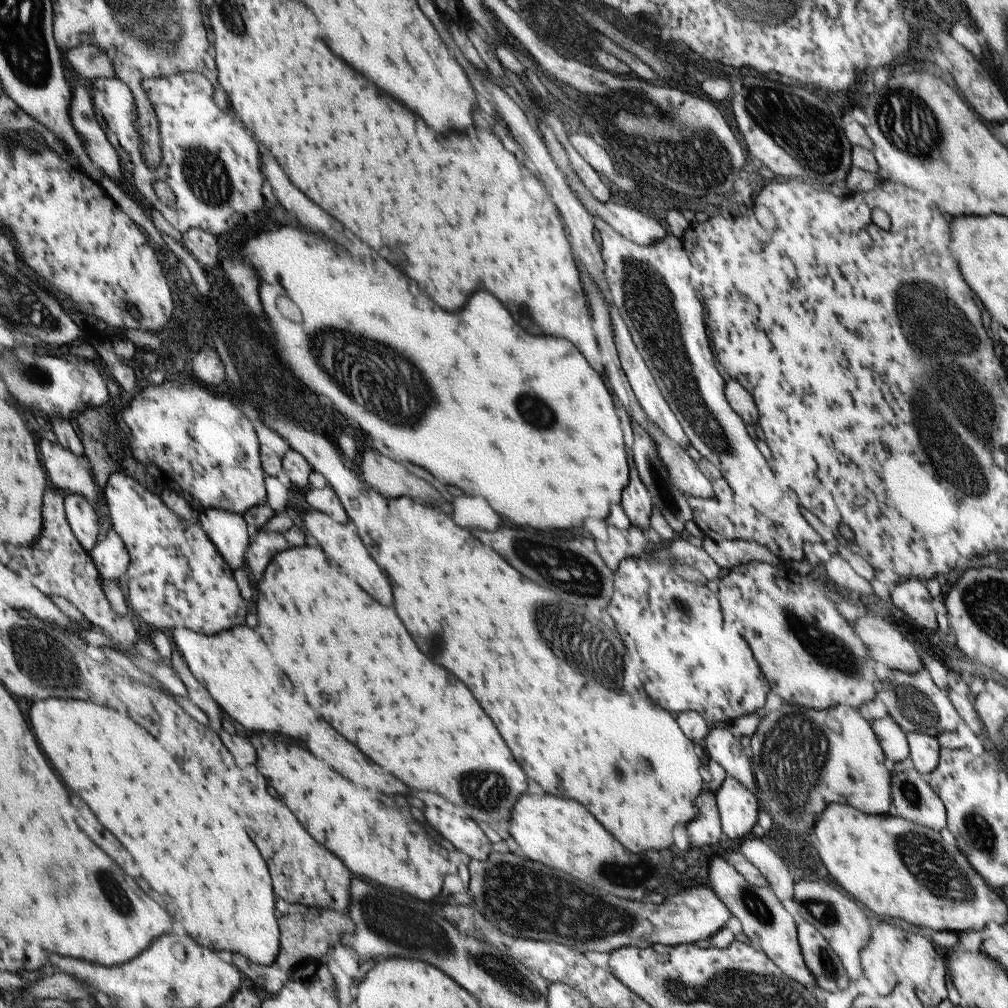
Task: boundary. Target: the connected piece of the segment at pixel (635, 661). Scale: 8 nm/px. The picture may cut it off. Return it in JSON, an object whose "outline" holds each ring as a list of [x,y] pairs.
{"outline":[[[649,555],[630,557],[615,570],[614,590],[608,612],[616,622],[624,644],[630,644],[630,666],[636,670],[636,674],[640,674],[646,692],[650,692],[650,696],[654,696],[662,708],[670,708],[670,712],[692,710],[701,714],[710,727],[716,722],[736,720],[740,716],[753,715],[762,710],[770,688],[767,678],[762,676],[761,668],[752,658],[753,652],[750,652],[740,634],[728,632],[730,624],[723,619],[716,594],[710,592],[704,584],[682,582],[682,579],[668,563],[660,563]]]}

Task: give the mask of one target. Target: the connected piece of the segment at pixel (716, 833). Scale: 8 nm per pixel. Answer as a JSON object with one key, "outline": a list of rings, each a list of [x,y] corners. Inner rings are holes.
{"outline":[[[706,787],[700,796],[700,802],[702,803],[700,814],[690,824],[687,824],[692,848],[716,844],[724,836],[715,792],[709,791],[709,788]]]}

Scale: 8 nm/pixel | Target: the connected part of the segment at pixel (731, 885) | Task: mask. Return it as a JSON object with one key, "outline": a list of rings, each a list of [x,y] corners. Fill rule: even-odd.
{"outline":[[[714,856],[708,866],[709,885],[714,888],[717,896],[728,906],[729,911],[736,917],[743,928],[744,934],[754,947],[773,960],[786,976],[792,977],[800,984],[816,984],[816,977],[805,963],[800,945],[799,934],[796,934],[796,922],[790,916],[790,911],[781,903],[781,899],[770,886],[757,887],[749,882],[724,858]]]}

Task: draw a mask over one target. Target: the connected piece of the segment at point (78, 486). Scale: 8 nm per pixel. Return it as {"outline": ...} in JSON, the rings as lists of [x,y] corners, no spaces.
{"outline":[[[44,440],[42,452],[46,456],[46,464],[50,470],[50,478],[53,487],[76,492],[88,497],[94,506],[106,503],[100,490],[97,492],[98,482],[94,464],[88,456],[78,456],[73,450],[62,443]]]}

